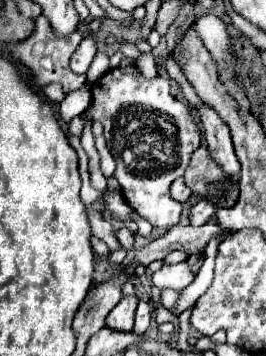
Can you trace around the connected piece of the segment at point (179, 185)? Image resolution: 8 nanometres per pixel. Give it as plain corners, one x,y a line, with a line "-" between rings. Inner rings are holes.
177,178
177,180
171,184
171,190
169,190
169,192
171,192
171,198
177,200
177,202
181,202
181,204
187,202
187,198
191,196
191,190
183,184
183,178

